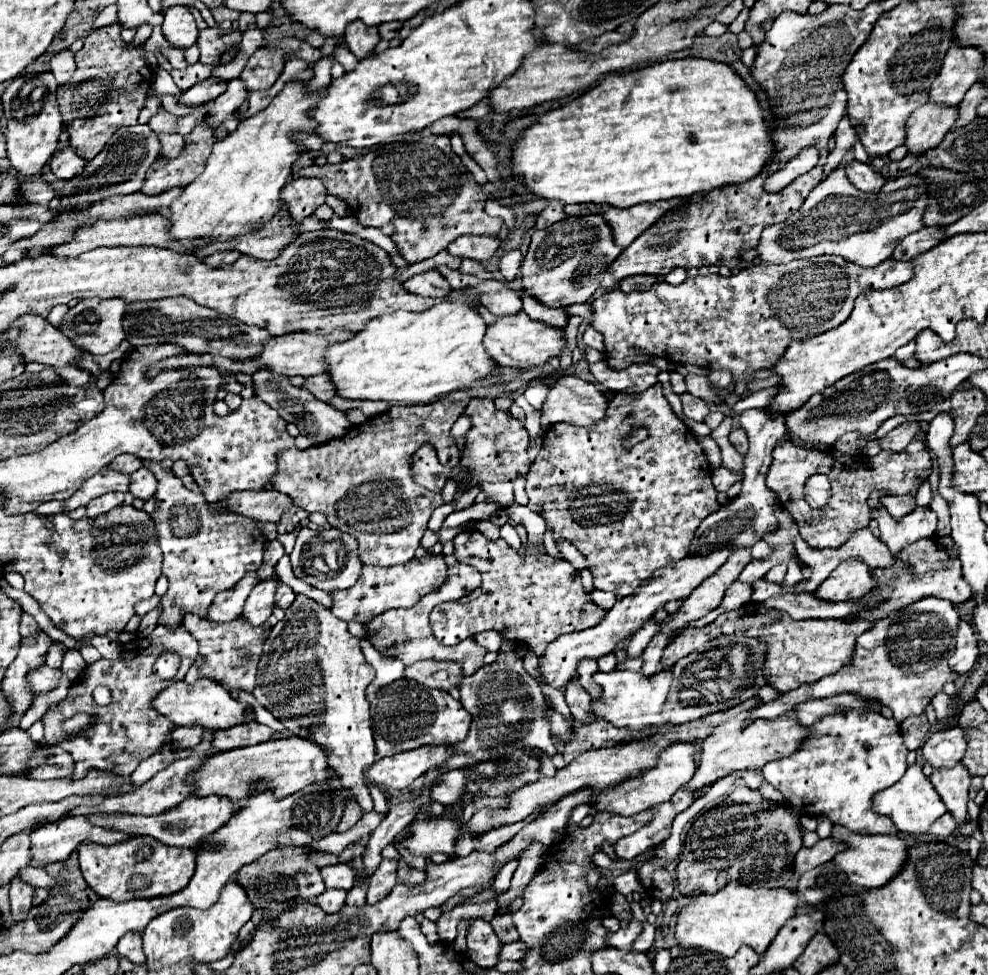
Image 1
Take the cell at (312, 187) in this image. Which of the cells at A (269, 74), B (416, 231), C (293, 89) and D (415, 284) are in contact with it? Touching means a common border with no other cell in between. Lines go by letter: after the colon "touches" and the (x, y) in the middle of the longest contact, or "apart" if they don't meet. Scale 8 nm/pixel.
A: apart
B: touches (313, 177)
C: touches (280, 191)
D: apart

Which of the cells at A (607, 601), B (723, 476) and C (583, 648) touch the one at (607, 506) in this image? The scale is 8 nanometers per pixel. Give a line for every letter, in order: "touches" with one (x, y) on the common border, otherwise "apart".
A: touches (605, 591)
B: touches (712, 482)
C: touches (655, 572)

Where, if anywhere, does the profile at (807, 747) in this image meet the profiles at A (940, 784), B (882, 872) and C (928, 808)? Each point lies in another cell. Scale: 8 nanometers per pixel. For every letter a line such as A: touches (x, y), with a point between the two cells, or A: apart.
A: apart
B: touches (846, 827)
C: touches (880, 791)

